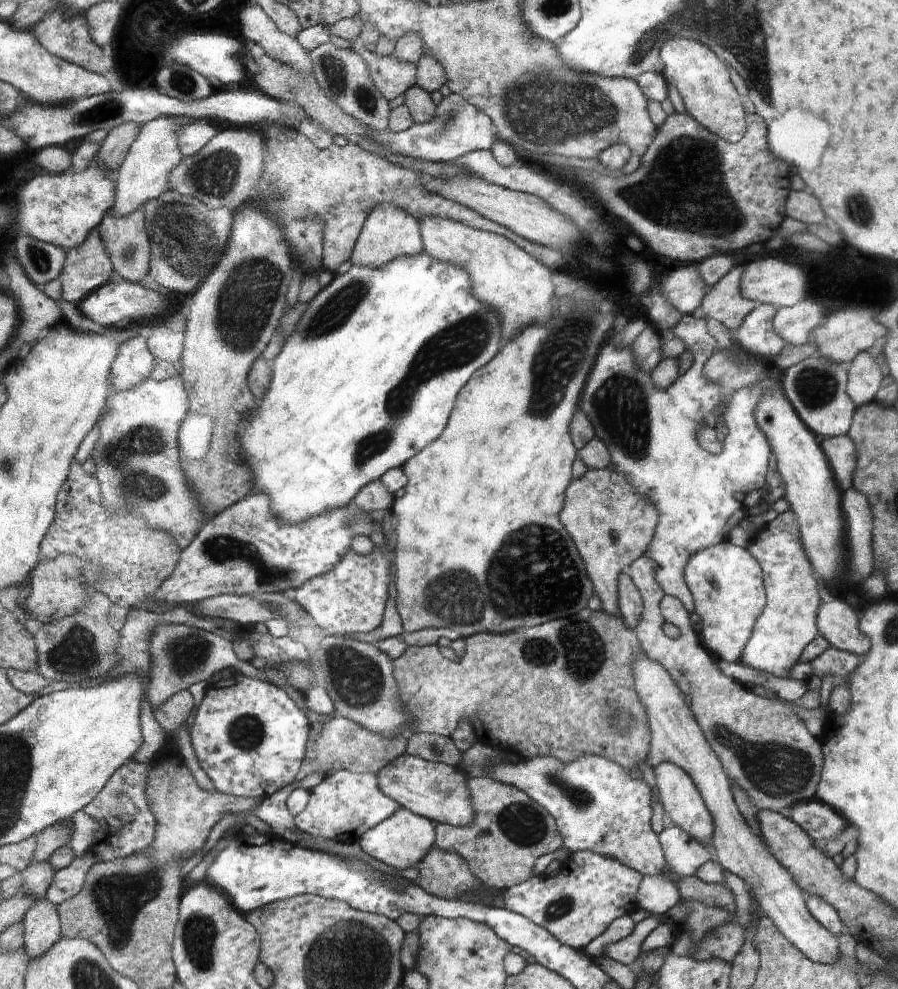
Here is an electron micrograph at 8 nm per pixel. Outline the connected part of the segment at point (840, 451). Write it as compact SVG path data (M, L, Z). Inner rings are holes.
M848 434L823 437L822 448L829 457L833 471L844 492L853 486L855 469L858 464L858 448Z

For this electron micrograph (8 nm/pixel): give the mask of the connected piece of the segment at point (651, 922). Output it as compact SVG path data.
M654 916L647 917L638 922L632 934L608 946L606 956L613 958L616 962L630 966L640 956L642 941L656 928L659 922L660 919Z

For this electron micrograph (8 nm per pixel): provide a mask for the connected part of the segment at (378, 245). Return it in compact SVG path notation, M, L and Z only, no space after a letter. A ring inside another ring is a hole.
M396 203L375 204L366 217L360 236L356 242L351 262L353 265L370 265L381 267L389 260L404 255L415 255L424 251L424 241L421 239L419 220L404 207Z

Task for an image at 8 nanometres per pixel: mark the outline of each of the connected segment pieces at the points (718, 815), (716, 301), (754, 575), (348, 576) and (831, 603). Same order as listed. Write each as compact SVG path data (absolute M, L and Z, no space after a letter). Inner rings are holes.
M642 650L641 656L633 663L633 668L635 686L639 697L647 708L647 713L649 714L649 729L653 732L653 744L648 756L649 765L655 768L660 763L670 761L676 763L676 766L679 766L682 770L686 771L686 774L690 775L713 818L714 830L711 844L716 848L716 862L724 870L730 871L735 875L740 875L740 878L743 878L747 882L747 886L755 892L762 912L768 915L785 936L801 949L810 960L818 963L826 963L827 965L836 964L839 961L839 936L829 931L812 915L805 901L806 894L797 885L797 881L789 873L789 869L784 868L778 862L777 857L769 851L764 840L749 827L745 818L740 814L724 765L721 763L721 759L717 753L713 751L713 747L709 744L704 730L697 723L696 717L690 712L690 706L686 704L684 693L678 688L677 681L673 680L673 677L669 675L669 672L659 662L650 659L649 655L646 655Z
M736 264L714 286L707 288L701 306L704 318L714 318L736 332L744 318L760 303L740 294L745 264Z
M724 541L695 552L685 566L685 583L692 590L701 642L717 660L740 662L755 624L768 603L764 572L758 560L747 547Z
M386 538L386 545L383 549L379 549L378 547L374 546L374 551L369 556L360 556L356 554L353 550L350 550L346 555L345 558L341 561L341 563L337 566L336 569L333 569L326 575L322 575L317 577L316 579L312 579L310 583L303 584L300 588L297 589L290 589L286 591L286 596L288 596L288 600L299 604L312 618L314 618L316 624L321 626L327 634L338 634L338 635L345 635L348 636L350 634L364 634L364 632L370 632L370 630L374 630L377 626L380 626L382 622L382 617L384 616L384 607L386 606L386 601L388 600L388 584L392 581L392 577L390 576L390 565L392 564L392 547L388 544Z
M828 592L823 597L817 616L820 634L825 636L830 646L838 650L851 652L862 658L870 655L870 634L862 632L858 614L844 598L832 596Z

